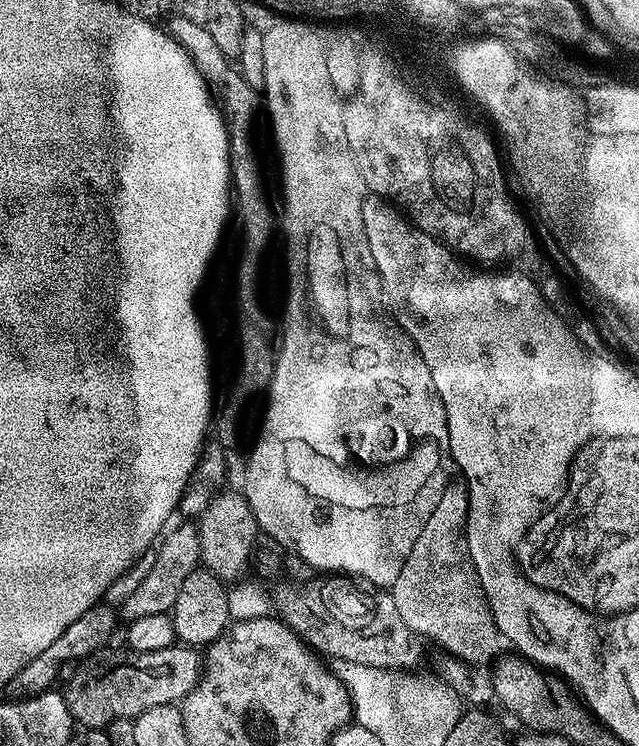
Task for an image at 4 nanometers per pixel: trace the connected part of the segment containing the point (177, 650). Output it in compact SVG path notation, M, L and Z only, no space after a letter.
M173 646L166 650L146 650L145 652L108 652L101 650L79 665L80 669L68 680L68 689L63 689L62 695L73 721L85 729L107 729L108 724L115 719L132 720L142 710L151 710L153 706L176 704L188 695L189 690L196 684L201 669L201 661L195 656L193 649L188 646Z

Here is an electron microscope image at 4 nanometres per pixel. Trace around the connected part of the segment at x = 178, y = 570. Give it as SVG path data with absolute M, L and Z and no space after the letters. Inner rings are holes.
M192 522L180 523L184 524L178 525L172 533L169 531L159 541L154 552L154 566L150 566L150 574L146 574L146 578L142 578L134 594L130 594L130 598L126 598L124 603L119 605L118 616L121 621L131 622L138 618L146 618L150 614L171 613L178 598L178 590L186 580L186 574L193 572L200 564L200 533L197 525Z

